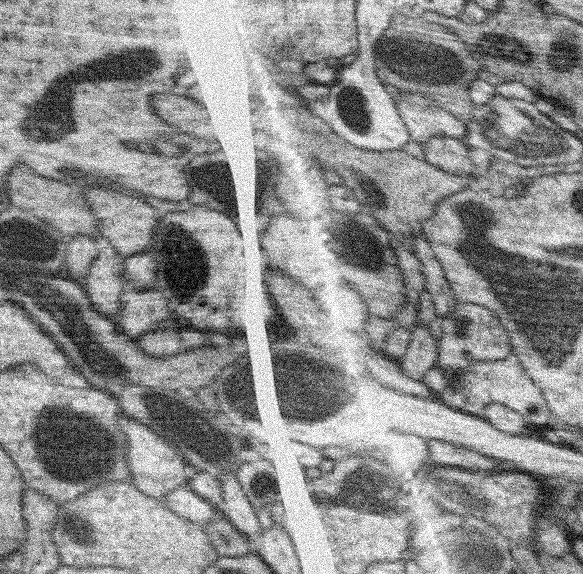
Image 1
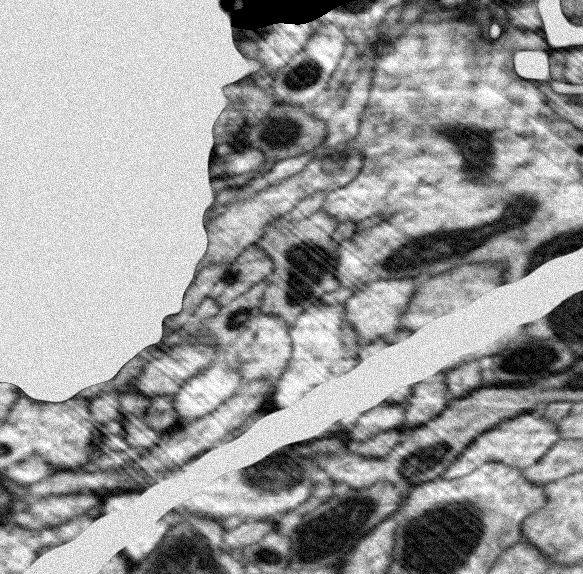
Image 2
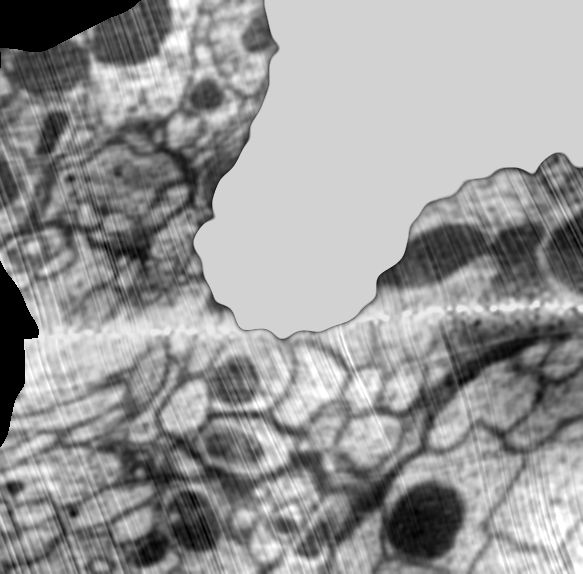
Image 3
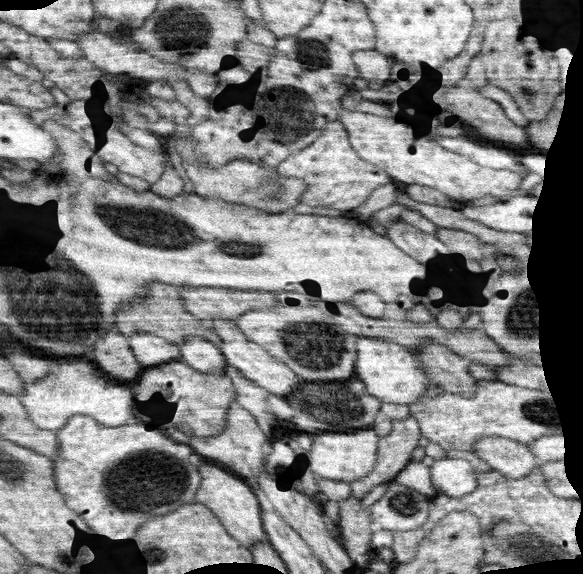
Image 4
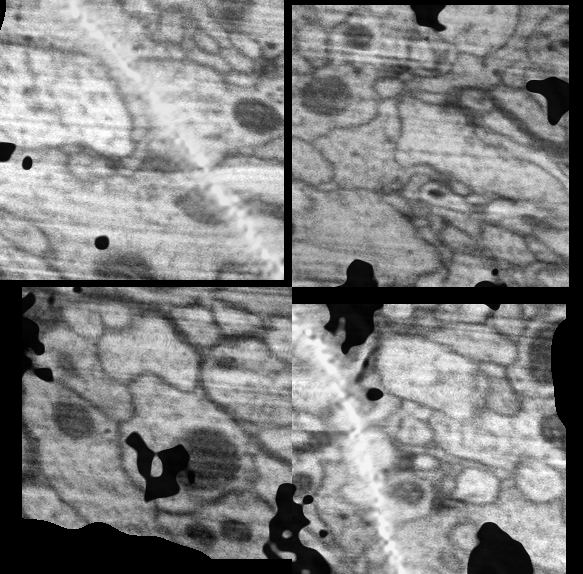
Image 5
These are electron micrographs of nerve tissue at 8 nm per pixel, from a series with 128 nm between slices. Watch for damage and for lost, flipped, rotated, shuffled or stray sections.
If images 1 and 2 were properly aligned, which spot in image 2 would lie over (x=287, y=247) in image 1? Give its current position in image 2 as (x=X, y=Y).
(x=273, y=326)

